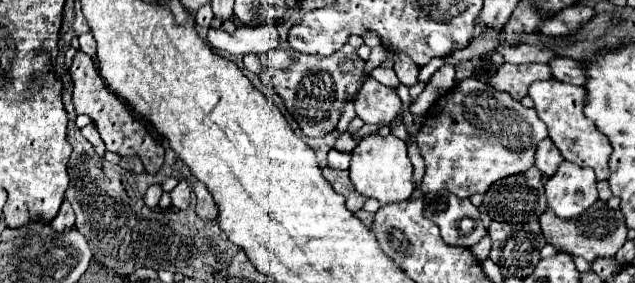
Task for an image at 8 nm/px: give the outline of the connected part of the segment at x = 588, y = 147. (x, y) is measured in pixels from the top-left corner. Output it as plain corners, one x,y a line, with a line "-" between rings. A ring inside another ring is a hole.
548,79
548,81
534,81
530,85
528,95
534,101
536,113
544,119
544,123
548,127
548,137
560,149
562,157
570,163
580,165
580,167
592,167
598,181
608,181
608,177
610,177
608,159
610,159
610,153
612,153
612,145
596,129
596,125
584,115
586,89
570,85
570,83
556,81
556,79

